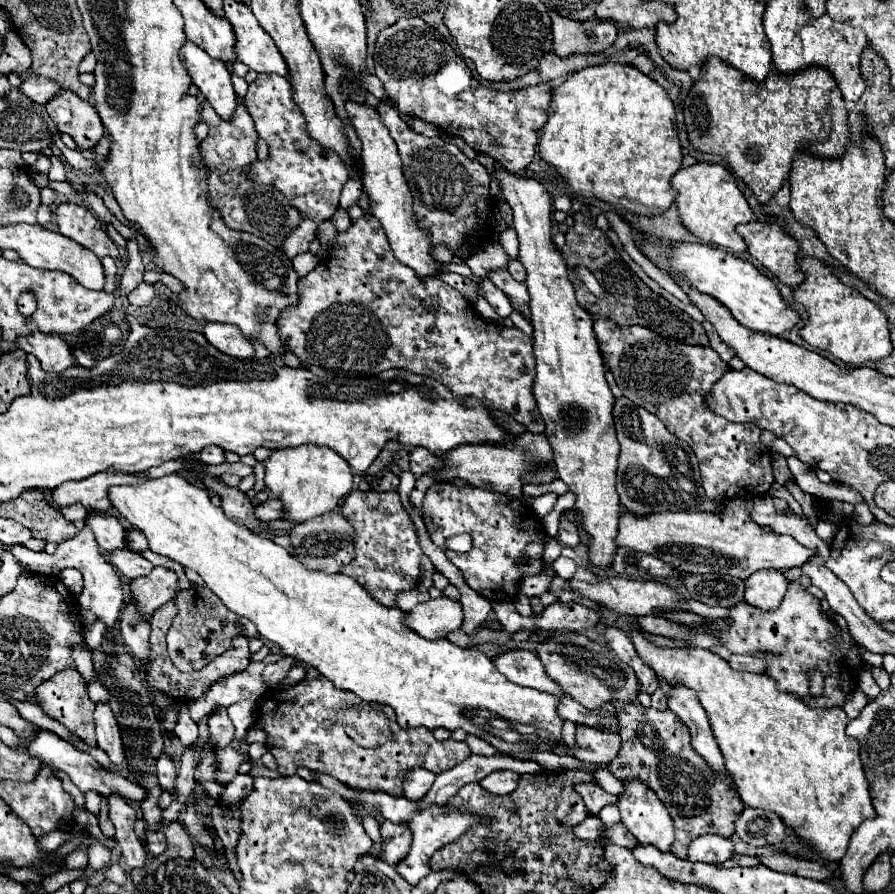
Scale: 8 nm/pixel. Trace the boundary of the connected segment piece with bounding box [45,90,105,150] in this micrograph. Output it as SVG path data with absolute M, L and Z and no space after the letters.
M61 90L55 100L49 100L45 108L53 122L57 122L59 132L73 136L79 148L91 150L105 134L97 110L71 90Z

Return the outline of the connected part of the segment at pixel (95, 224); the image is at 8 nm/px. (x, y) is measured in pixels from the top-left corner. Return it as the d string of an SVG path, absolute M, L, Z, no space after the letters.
M59 204L55 210L57 228L63 236L79 242L81 246L93 250L99 258L113 256L117 258L117 246L107 236L105 226L95 216L93 210L79 204Z

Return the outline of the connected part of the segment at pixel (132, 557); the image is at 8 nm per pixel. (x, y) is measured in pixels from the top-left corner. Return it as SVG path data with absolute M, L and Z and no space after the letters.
M127 548L117 550L117 552L113 552L113 554L109 552L107 558L109 558L109 562L111 562L117 570L121 570L121 574L123 574L125 578L129 578L129 580L139 578L139 576L149 576L149 572L153 570L153 564L151 564L149 560L145 560L141 554L131 552L131 550L127 550Z

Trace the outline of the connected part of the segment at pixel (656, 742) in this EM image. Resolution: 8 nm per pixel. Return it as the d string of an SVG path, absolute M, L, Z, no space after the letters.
M633 700L629 704L625 702L613 702L619 704L617 716L621 722L621 738L623 746L609 764L609 770L619 778L619 780L631 780L631 778L641 778L653 792L659 796L659 800L667 806L673 822L675 822L675 842L671 846L671 852L679 858L687 858L687 846L693 838L703 836L703 834L717 834L729 838L733 834L733 822L737 820L737 814L741 812L741 798L737 792L731 790L729 780L725 780L721 774L713 774L705 760L691 748L691 736L685 724L669 712L669 710L655 710L655 708L645 708L639 704L639 700Z

